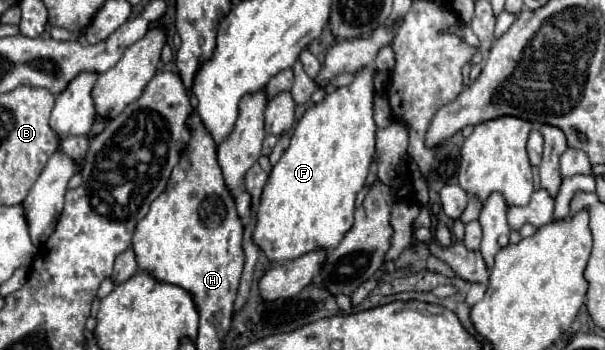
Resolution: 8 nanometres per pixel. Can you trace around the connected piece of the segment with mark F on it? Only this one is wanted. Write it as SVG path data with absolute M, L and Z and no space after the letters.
M359 69L353 83L337 87L299 119L291 145L269 173L257 213L255 243L271 261L289 261L317 247L333 249L353 227L355 195L375 159L375 71Z

